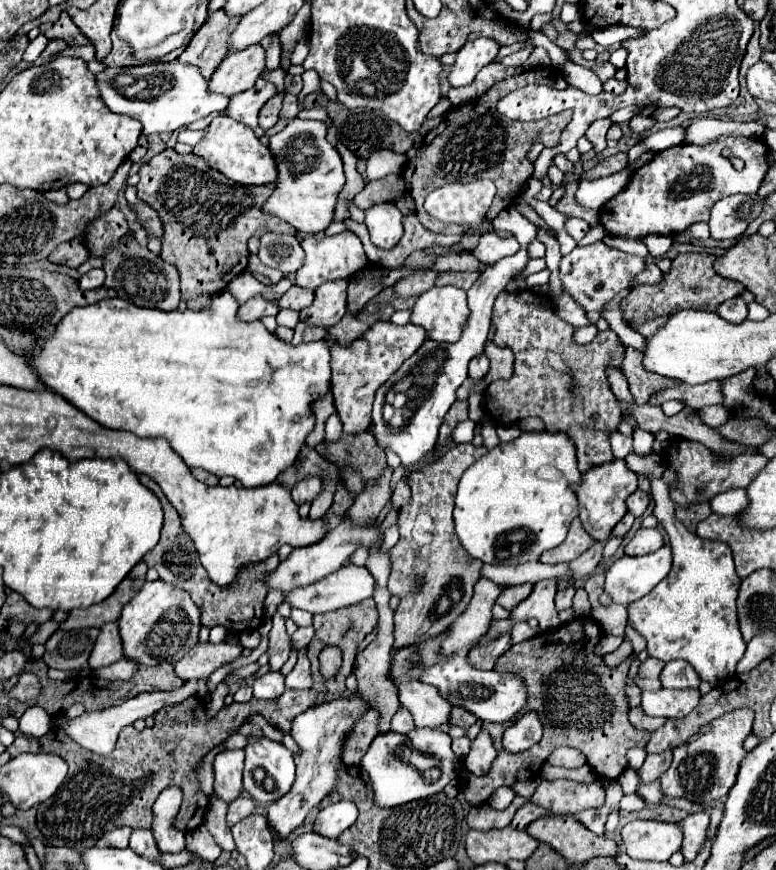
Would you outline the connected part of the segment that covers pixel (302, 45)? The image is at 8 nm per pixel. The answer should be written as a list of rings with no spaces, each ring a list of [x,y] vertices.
[[[303,39],[295,47],[295,50],[291,56],[291,64],[292,65],[302,64],[308,52],[309,52],[309,43],[306,39]]]

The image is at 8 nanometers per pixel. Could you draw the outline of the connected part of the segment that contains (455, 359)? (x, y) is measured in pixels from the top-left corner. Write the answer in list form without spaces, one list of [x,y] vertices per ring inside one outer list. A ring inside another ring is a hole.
[[[509,207],[505,211],[501,211],[501,215],[497,215],[493,221],[493,227],[497,229],[509,229],[515,239],[521,243],[521,249],[517,255],[513,257],[505,257],[499,263],[487,267],[481,277],[473,283],[473,287],[467,291],[467,303],[471,309],[471,315],[463,327],[461,339],[457,343],[433,343],[433,341],[425,341],[421,345],[421,349],[415,351],[415,355],[405,361],[377,391],[375,395],[375,403],[373,403],[373,425],[375,425],[375,437],[381,443],[381,447],[389,447],[391,451],[395,451],[403,465],[415,465],[419,463],[429,451],[433,451],[435,443],[437,443],[437,431],[439,425],[443,423],[445,413],[449,411],[449,407],[455,401],[455,391],[459,389],[459,385],[467,379],[467,363],[477,357],[479,353],[483,353],[483,345],[487,341],[487,333],[489,333],[489,323],[491,323],[491,309],[493,309],[493,301],[499,295],[501,289],[505,289],[505,285],[513,279],[515,273],[523,271],[529,257],[527,257],[527,245],[531,239],[535,239],[535,225],[525,219],[523,215],[517,213],[515,207]],[[385,407],[393,409],[393,415],[389,419],[385,419],[383,411]]]

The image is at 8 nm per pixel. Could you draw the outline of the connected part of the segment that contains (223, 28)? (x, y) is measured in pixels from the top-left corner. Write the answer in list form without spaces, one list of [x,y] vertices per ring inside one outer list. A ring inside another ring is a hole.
[[[223,9],[209,15],[205,25],[193,35],[187,49],[179,55],[181,63],[189,63],[201,69],[201,75],[209,79],[217,65],[225,57],[225,39],[233,33],[239,19],[229,19]]]

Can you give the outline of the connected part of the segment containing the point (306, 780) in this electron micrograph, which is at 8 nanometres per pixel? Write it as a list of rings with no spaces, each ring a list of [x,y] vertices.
[[[357,693],[349,695],[349,699],[337,699],[337,703],[325,703],[325,707],[313,707],[313,711],[305,711],[299,719],[293,721],[293,739],[301,747],[301,755],[295,757],[297,763],[297,779],[287,795],[283,795],[277,803],[269,807],[267,823],[277,839],[287,839],[289,833],[303,823],[305,815],[311,807],[319,805],[323,797],[329,795],[335,783],[335,773],[341,769],[341,739],[345,739],[349,727],[353,727],[353,719],[361,717],[365,707],[357,703]]]

